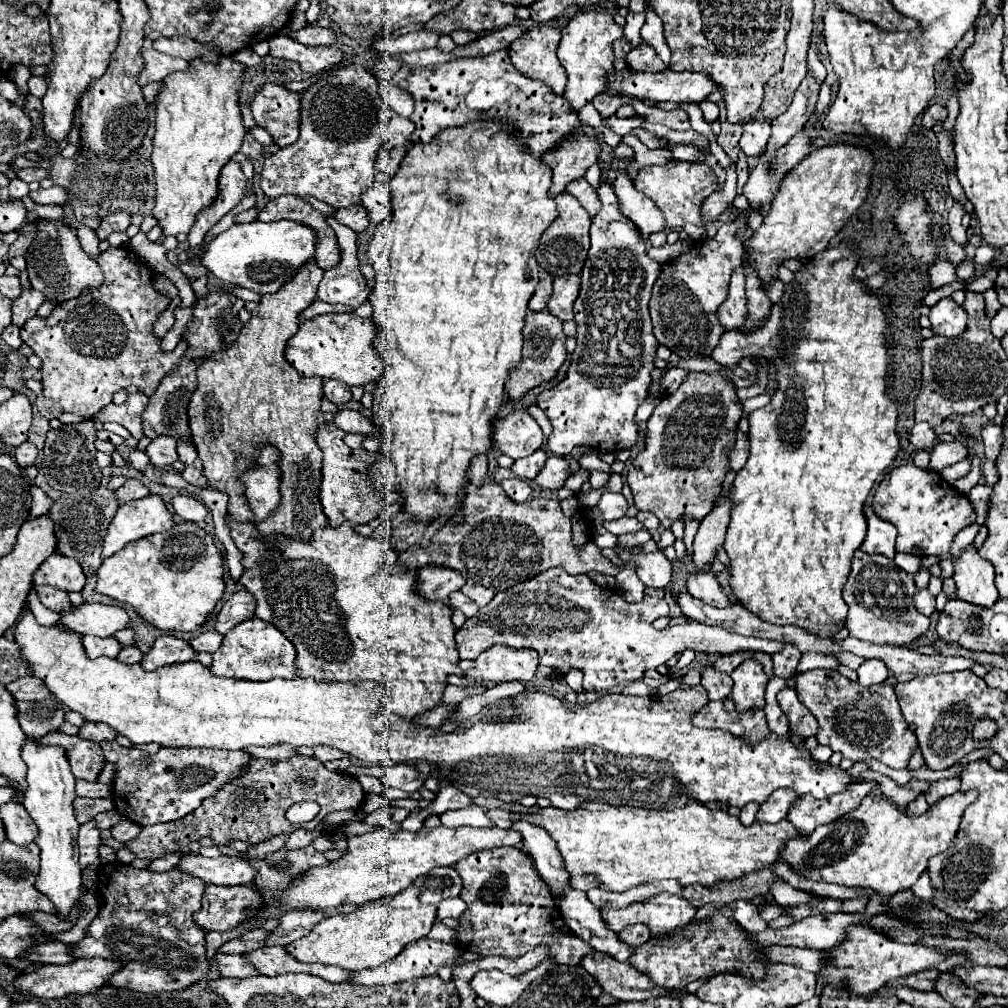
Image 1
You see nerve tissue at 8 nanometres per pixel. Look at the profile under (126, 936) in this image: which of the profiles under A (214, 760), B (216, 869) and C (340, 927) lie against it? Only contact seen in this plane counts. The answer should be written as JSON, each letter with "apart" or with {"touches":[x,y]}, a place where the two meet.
{"A":"apart","B":{"touches":[190,876]},"C":"apart"}

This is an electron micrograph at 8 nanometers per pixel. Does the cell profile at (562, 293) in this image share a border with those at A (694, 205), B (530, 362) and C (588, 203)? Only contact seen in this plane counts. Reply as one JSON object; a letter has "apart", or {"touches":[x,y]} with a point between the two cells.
{"A":"apart","B":{"touches":[554,316]},"C":"apart"}

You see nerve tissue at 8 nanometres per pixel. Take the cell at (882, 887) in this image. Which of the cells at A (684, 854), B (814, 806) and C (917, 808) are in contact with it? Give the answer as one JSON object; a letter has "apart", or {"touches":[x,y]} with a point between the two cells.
{"A":{"touches":[785,842]},"B":{"touches":[838,818]},"C":{"touches":[917,815]}}

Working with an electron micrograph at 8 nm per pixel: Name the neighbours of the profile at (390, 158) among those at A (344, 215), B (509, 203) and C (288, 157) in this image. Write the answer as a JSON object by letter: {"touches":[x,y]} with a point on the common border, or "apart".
{"A":"apart","B":{"touches":[400,162]},"C":{"touches":[398,145]}}

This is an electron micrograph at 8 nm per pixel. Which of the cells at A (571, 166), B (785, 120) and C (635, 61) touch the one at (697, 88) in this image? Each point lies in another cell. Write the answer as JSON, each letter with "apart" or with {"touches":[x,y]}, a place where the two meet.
{"A":"apart","B":"apart","C":{"touches":[646,71]}}

